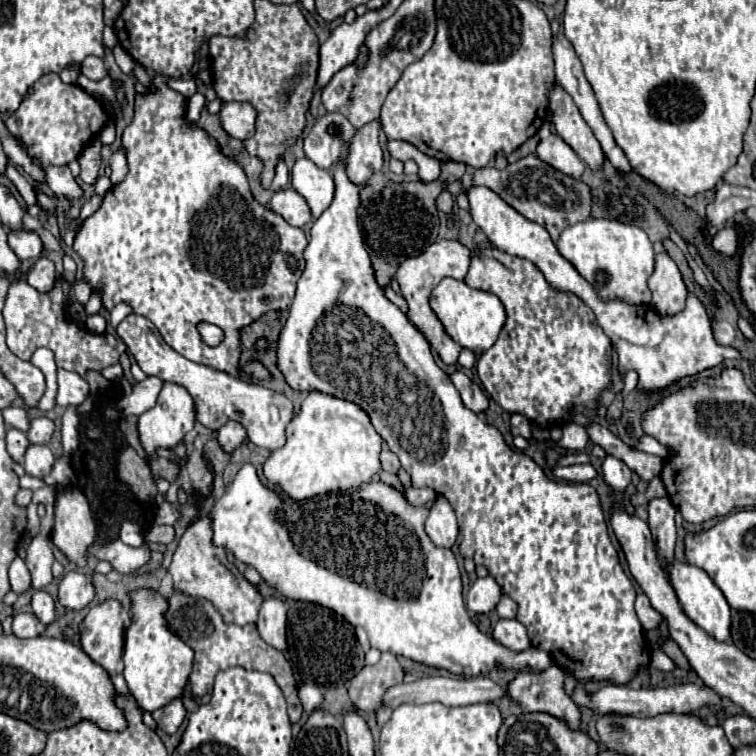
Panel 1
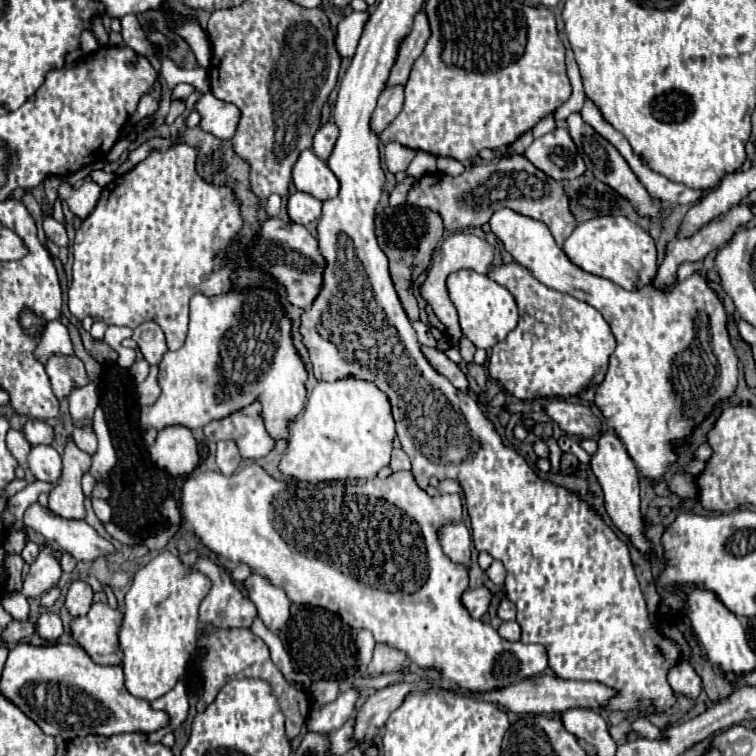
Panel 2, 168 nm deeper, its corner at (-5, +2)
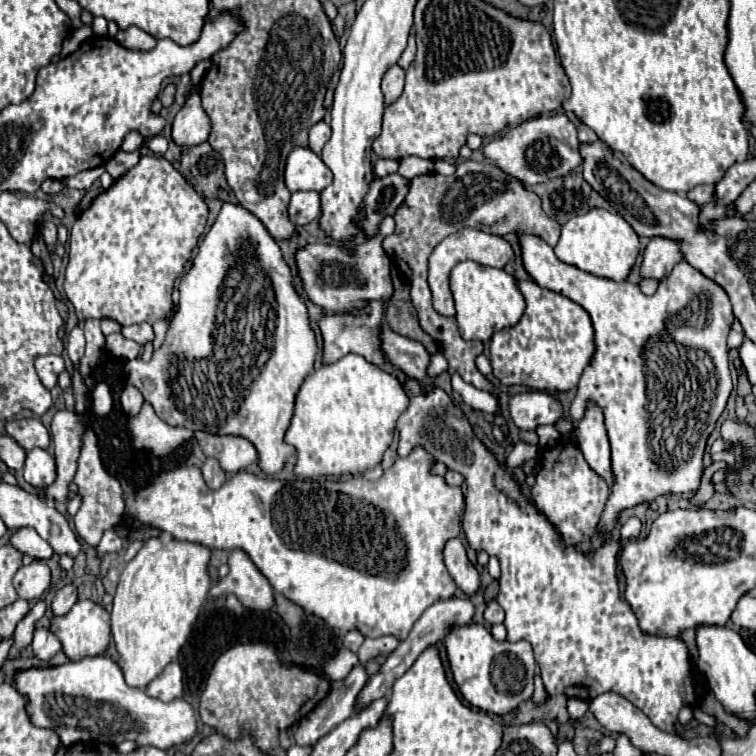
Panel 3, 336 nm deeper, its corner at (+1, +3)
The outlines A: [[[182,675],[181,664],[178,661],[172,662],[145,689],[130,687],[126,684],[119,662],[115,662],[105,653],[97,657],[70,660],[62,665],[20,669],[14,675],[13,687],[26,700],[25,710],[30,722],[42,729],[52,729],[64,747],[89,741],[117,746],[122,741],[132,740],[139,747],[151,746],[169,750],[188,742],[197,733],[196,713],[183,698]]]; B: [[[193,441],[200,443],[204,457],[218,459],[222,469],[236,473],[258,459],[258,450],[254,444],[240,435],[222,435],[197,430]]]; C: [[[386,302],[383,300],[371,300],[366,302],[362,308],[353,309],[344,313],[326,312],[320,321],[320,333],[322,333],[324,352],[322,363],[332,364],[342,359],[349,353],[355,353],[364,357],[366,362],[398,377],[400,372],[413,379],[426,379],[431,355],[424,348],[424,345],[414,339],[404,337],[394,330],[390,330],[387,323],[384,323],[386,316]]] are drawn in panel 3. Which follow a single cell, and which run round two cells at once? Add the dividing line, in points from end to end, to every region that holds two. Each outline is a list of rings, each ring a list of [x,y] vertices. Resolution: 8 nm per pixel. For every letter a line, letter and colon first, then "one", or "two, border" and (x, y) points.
A: two, border (145, 689), (144, 691), (149, 696), (165, 702), (178, 697), (182, 698)
B: one
C: two, border (384, 323), (380, 327), (381, 349), (385, 356), (401, 371)

